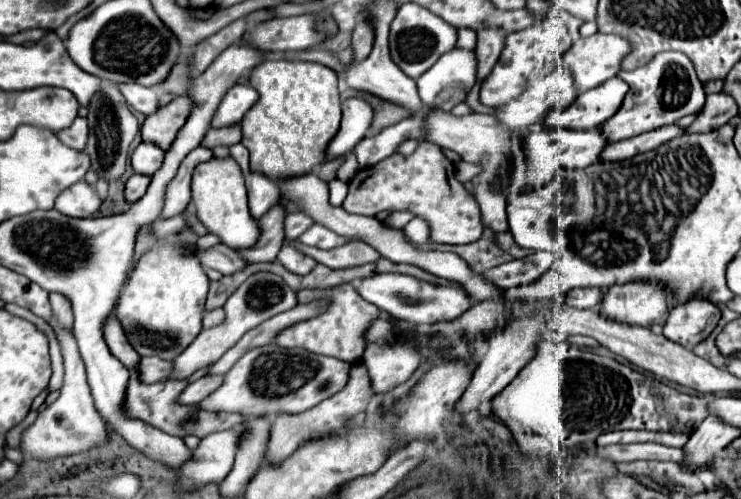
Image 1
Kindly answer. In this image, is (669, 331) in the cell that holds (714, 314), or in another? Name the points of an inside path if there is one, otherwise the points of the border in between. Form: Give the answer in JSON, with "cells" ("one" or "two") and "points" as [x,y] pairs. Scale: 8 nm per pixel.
{"cells":"one","points":[[693,322]]}

